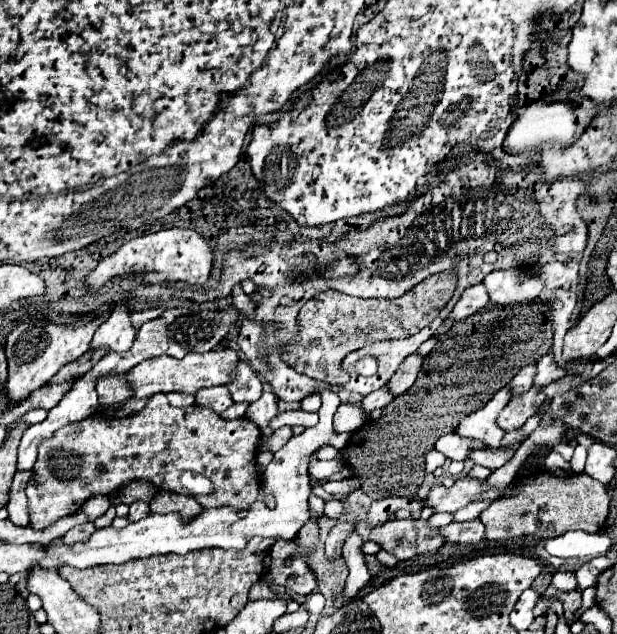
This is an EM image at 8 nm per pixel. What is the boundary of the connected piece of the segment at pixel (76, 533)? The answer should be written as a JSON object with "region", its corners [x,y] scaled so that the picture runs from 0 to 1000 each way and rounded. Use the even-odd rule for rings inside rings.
{"region":[[[133,825],[133,828],[117,831],[117,834],[100,847],[100,853],[104,853],[104,860],[136,856],[136,853],[152,841],[152,838],[156,838],[156,834],[152,834],[152,828],[149,828],[149,825]]]}

